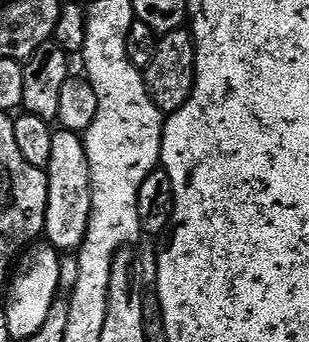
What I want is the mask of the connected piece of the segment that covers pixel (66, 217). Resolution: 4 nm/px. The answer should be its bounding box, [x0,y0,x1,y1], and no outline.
[43,129,91,238]

